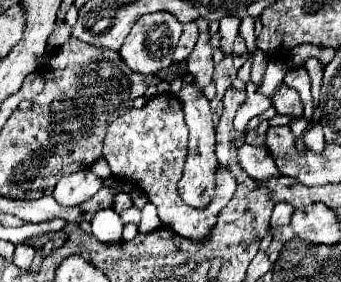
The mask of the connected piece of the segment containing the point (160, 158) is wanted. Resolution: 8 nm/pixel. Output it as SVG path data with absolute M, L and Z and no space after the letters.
M160 93L152 97L142 109L132 107L116 121L112 121L104 137L104 159L112 169L112 177L116 177L118 181L128 181L144 195L148 195L148 201L158 207L158 217L164 225L168 225L182 237L202 239L214 227L218 211L232 199L236 191L236 177L228 167L220 165L218 175L214 175L216 189L210 205L200 209L186 205L178 193L178 181L182 177L186 159L186 145L188 129L184 123L182 105L172 93Z

